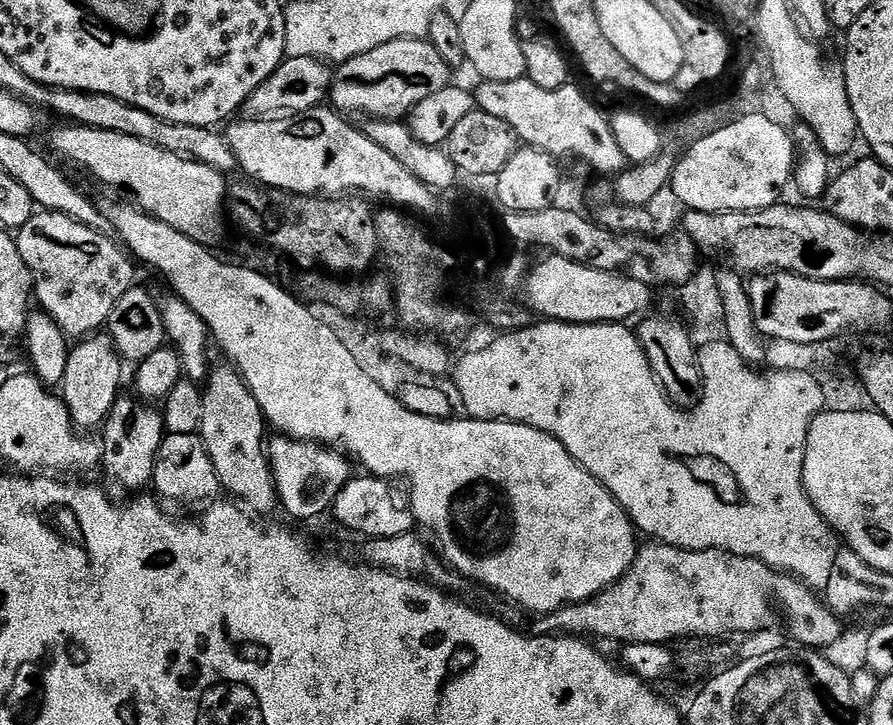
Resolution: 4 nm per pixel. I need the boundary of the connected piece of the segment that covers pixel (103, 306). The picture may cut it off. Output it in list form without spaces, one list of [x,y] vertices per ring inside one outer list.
[[[37,211],[30,222],[26,222],[26,226],[18,229],[15,238],[18,254],[22,254],[26,266],[32,272],[35,303],[40,303],[37,305],[69,338],[87,338],[99,333],[108,323],[114,302],[118,302],[118,298],[122,298],[122,294],[134,286],[135,280],[132,279],[136,276],[137,265],[125,249],[109,235],[98,234],[90,226],[82,226],[82,222],[74,222],[66,214]]]

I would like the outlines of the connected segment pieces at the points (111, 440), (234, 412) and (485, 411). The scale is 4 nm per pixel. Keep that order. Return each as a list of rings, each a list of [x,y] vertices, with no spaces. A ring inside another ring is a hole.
[[[124,394],[116,399],[107,420],[102,425],[102,437],[105,442],[102,472],[105,472],[118,487],[129,488],[132,494],[136,494],[153,483],[155,462],[158,458],[158,450],[164,441],[166,429],[163,415],[157,409],[155,412],[152,409],[155,407],[151,403],[141,402],[129,396]]]
[[[223,363],[217,368],[215,365],[209,371],[206,383],[203,385],[202,422],[198,435],[206,446],[210,461],[214,464],[214,470],[217,471],[221,489],[225,493],[228,491],[232,495],[229,497],[239,501],[249,513],[255,514],[257,517],[264,516],[267,512],[272,512],[278,508],[275,479],[272,476],[272,467],[269,464],[266,451],[266,437],[264,438],[266,421],[258,406],[258,398],[254,398],[254,394],[246,386],[246,382],[241,378],[240,373],[232,367],[231,363]]]
[[[544,320],[543,322],[537,322],[530,329],[523,329],[520,332],[505,332],[497,335],[495,337],[497,340],[490,341],[485,348],[480,348],[477,352],[468,352],[460,361],[458,361],[458,359],[455,361],[454,374],[456,372],[456,392],[460,395],[460,400],[464,403],[465,410],[468,411],[465,413],[474,420],[510,420],[513,424],[525,424],[531,428],[542,430],[554,438],[558,438],[558,442],[562,442],[562,446],[566,446],[566,450],[572,457],[576,459],[589,474],[602,481],[606,490],[610,490],[610,494],[620,503],[622,510],[631,518],[637,529],[639,529],[643,535],[645,532],[645,534],[648,535],[648,538],[651,538],[653,541],[669,544],[675,548],[685,548],[691,552],[697,552],[698,550],[722,550],[723,552],[729,552],[730,554],[738,554],[739,556],[745,556],[746,558],[761,560],[762,562],[766,562],[766,566],[776,569],[777,572],[786,572],[788,575],[796,577],[797,580],[802,581],[802,583],[808,585],[808,587],[813,590],[823,590],[830,582],[830,573],[834,571],[834,558],[838,551],[838,540],[834,535],[831,526],[824,521],[822,514],[818,514],[814,502],[810,502],[810,498],[806,494],[806,486],[804,485],[804,463],[806,462],[806,438],[810,434],[810,426],[818,413],[825,411],[826,408],[825,385],[820,385],[819,382],[815,380],[817,377],[808,371],[795,373],[794,370],[786,370],[785,372],[772,370],[767,373],[769,375],[768,377],[759,376],[759,374],[756,373],[759,371],[757,371],[753,365],[744,361],[742,355],[738,354],[738,350],[734,350],[727,342],[720,342],[717,343],[714,348],[714,351],[716,351],[716,396],[708,396],[708,394],[701,395],[698,401],[700,420],[691,420],[691,418],[688,417],[691,415],[689,415],[685,409],[676,407],[676,405],[668,399],[663,386],[656,381],[654,370],[650,366],[650,362],[644,353],[644,348],[640,344],[639,335],[637,335],[633,329],[631,332],[628,328],[631,327],[625,326],[624,324],[564,324],[561,320]]]

